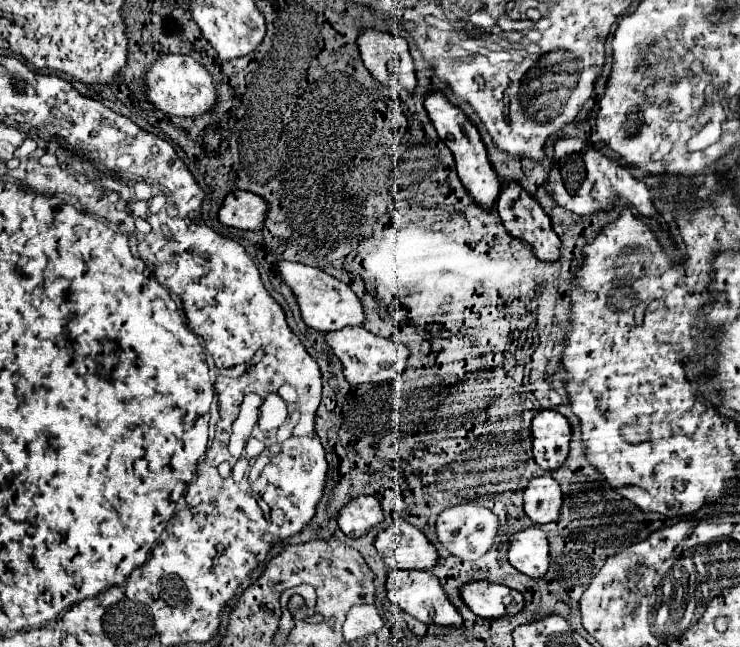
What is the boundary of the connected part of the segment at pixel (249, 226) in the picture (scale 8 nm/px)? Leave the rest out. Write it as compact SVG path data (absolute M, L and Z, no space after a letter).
M233 190L225 196L219 208L219 222L239 230L261 230L267 212L267 202L245 190Z

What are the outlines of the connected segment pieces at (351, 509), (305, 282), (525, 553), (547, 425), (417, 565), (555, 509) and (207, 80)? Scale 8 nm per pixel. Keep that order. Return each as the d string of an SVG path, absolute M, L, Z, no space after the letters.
M357 496L351 498L339 512L337 524L349 538L363 536L371 526L379 524L383 520L383 510L379 506L379 500L373 496Z
M279 262L277 272L279 272L279 278L287 282L291 292L295 294L299 310L301 310L301 318L309 328L327 332L327 330L341 330L345 326L363 324L365 312L361 308L359 298L353 294L353 290L347 284L321 272L319 268L311 268L311 266L297 264L297 262Z
M525 528L509 538L509 562L519 572L539 578L549 568L547 536L539 528Z
M543 410L531 420L533 438L533 458L545 468L559 468L569 454L571 426L565 416L555 410Z
M405 520L383 528L375 538L375 548L389 568L431 572L439 562L435 546Z
M539 476L529 480L523 492L523 510L535 524L547 524L559 518L561 512L561 488L551 476Z
M163 54L145 74L145 98L161 112L173 116L201 116L217 104L217 90L209 72L195 62L191 56L183 54Z

